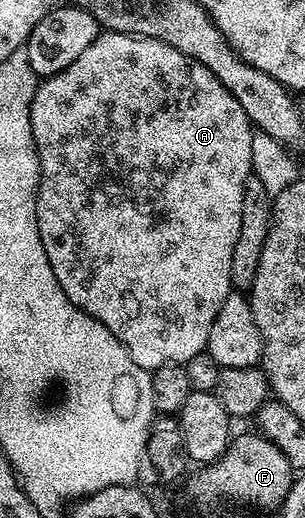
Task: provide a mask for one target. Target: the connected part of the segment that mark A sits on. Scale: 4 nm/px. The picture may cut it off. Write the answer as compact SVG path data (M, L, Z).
M112 32L98 33L96 40L87 44L87 49L67 64L59 72L48 75L38 85L33 103L31 104L31 132L33 133L33 143L37 146L37 158L41 161L41 182L37 185L37 223L39 224L39 236L43 240L43 248L47 248L47 260L51 260L51 268L55 272L55 280L63 288L63 292L74 304L83 312L90 314L94 322L100 322L104 329L108 330L112 337L116 338L120 345L127 348L131 360L139 364L139 368L150 372L157 370L163 364L172 362L184 363L191 360L191 356L202 353L209 345L209 333L211 324L215 316L219 316L219 308L223 308L223 300L233 290L233 281L231 280L231 255L235 253L235 240L239 240L239 224L243 216L243 192L245 191L245 182L253 173L251 164L251 140L255 133L255 127L249 121L247 112L239 105L239 100L231 96L231 92L221 81L219 81L211 71L203 64L191 60L191 56L183 56L179 48L171 48L171 44L163 44L163 40L154 38L139 38L136 34L114 34Z

